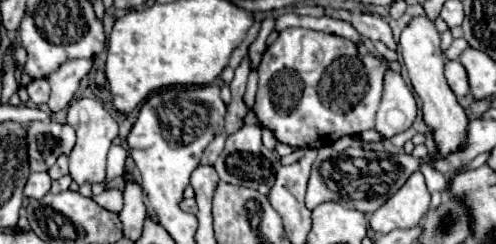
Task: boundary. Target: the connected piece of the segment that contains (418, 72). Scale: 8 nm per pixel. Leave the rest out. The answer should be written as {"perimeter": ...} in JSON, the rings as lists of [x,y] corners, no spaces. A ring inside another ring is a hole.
{"perimeter":[[[427,16],[411,18],[409,24],[401,32],[399,48],[401,48],[401,56],[405,60],[405,66],[409,70],[411,84],[423,102],[423,118],[433,132],[439,154],[445,156],[449,152],[459,150],[463,146],[463,138],[465,138],[465,130],[467,130],[469,120],[443,76],[445,54],[439,48],[439,32],[435,30],[433,22]]]}

